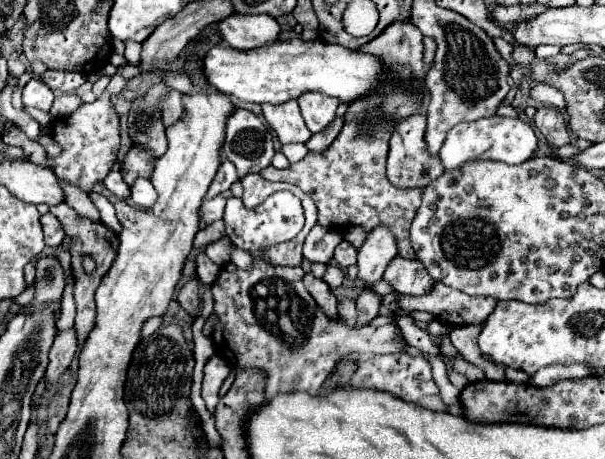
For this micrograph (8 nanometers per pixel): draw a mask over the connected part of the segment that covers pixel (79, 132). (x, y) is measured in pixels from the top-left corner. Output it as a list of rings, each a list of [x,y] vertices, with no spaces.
[[[123,68],[117,69],[99,100],[79,106],[67,118],[57,118],[51,130],[55,142],[63,146],[61,156],[57,156],[52,165],[55,175],[79,186],[87,193],[92,191],[94,184],[103,181],[109,174],[115,154],[119,150],[119,114],[115,112],[115,108],[111,108],[110,98],[112,95],[119,95],[127,82],[120,74]]]

